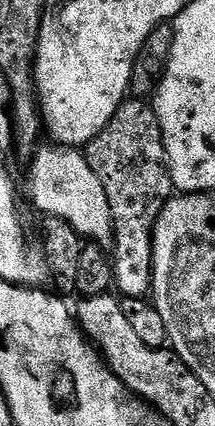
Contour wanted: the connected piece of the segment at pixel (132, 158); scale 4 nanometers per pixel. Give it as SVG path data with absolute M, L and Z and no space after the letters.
M146 100L123 102L116 116L108 120L104 132L91 140L84 153L92 172L96 172L96 176L100 176L100 184L104 184L108 208L112 212L114 286L122 298L146 298L154 285L154 225L160 212L175 193L158 113Z

